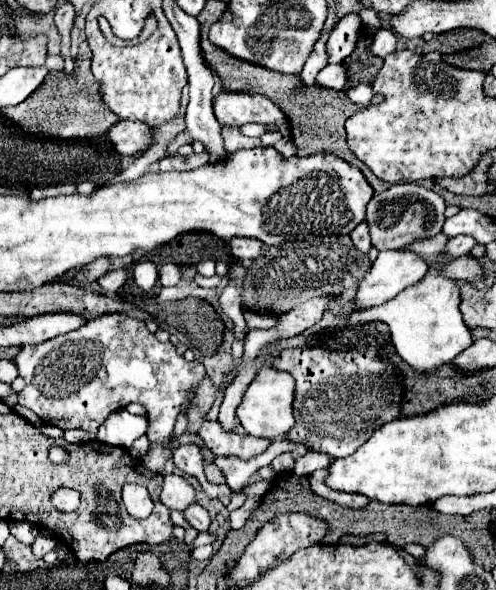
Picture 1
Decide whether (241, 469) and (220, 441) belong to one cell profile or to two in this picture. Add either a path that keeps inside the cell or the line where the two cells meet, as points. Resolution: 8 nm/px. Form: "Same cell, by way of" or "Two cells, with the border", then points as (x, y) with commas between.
Two cells, with the border (215, 456), (235, 456), (249, 460), (263, 454), (268, 449), (268, 446), (270, 446), (271, 441)

